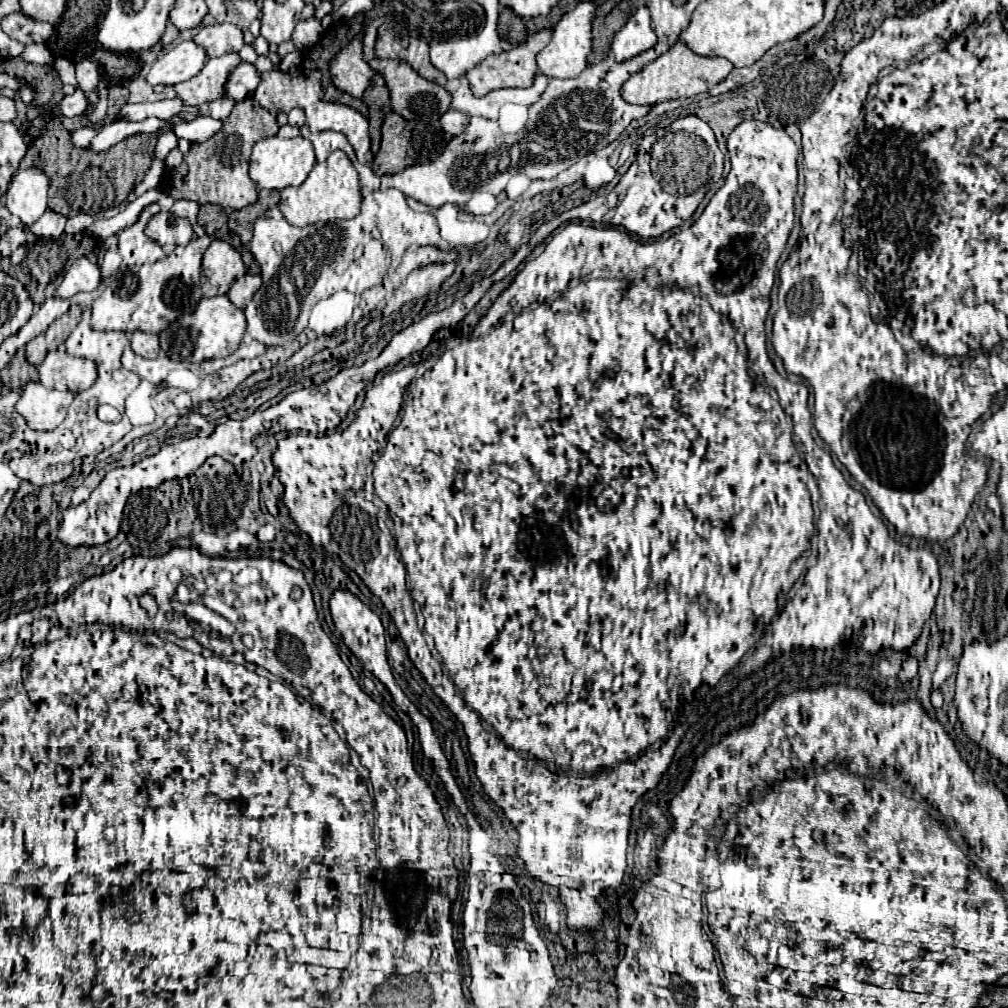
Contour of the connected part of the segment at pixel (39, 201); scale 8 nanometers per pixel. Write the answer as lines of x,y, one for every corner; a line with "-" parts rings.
39,168
21,170
9,190
7,190
7,208
11,214
19,216
25,226
31,226
47,210
47,188
49,182

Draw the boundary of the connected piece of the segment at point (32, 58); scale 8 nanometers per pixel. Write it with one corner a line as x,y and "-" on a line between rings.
35,42
25,44
19,58
25,60
25,62
33,62
33,64
53,64
53,56
47,50
47,46
45,44
35,44

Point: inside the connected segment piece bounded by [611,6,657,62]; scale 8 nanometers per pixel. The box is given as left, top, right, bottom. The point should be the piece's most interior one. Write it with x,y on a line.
636,36

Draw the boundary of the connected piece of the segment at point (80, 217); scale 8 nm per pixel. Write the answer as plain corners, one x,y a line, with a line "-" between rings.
79,213
75,217
67,219
65,233
76,234
85,231
94,222
94,217
85,213

